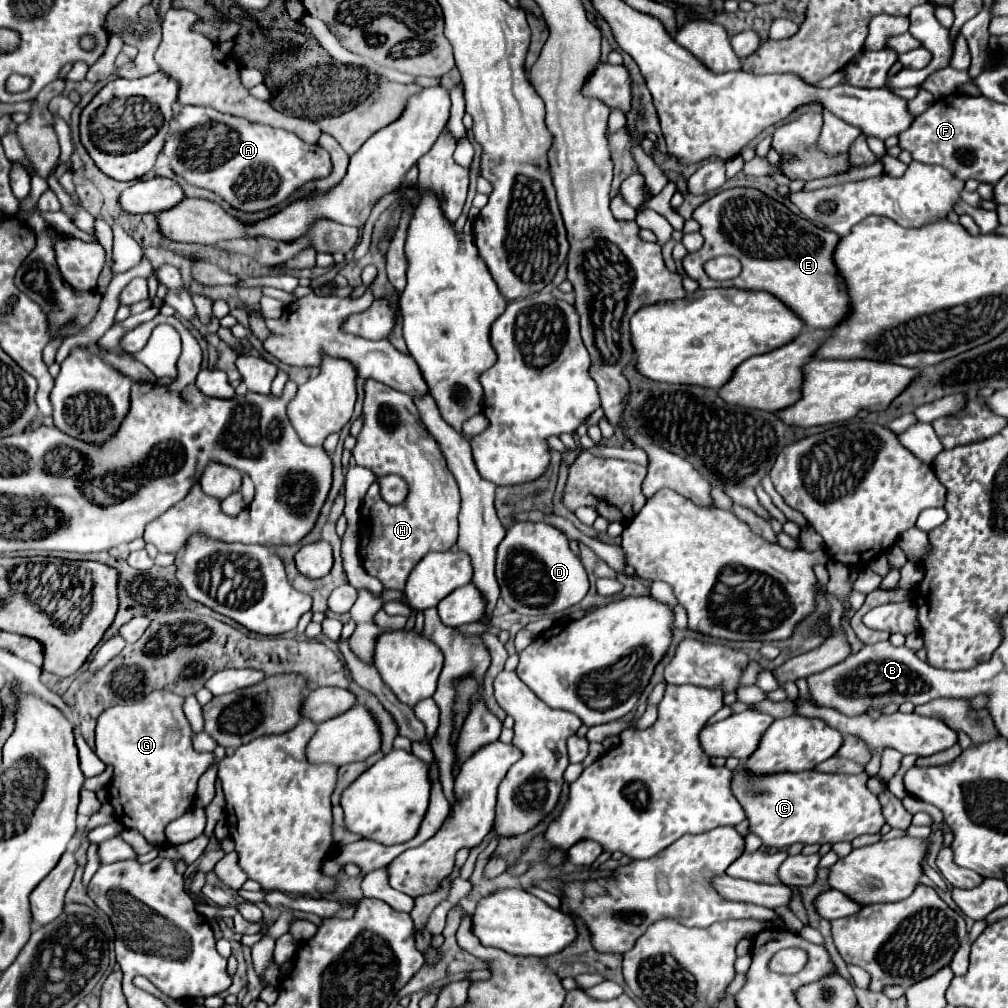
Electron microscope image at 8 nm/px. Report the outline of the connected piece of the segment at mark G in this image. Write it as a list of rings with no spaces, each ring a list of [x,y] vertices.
[[[151,692],[143,700],[111,706],[97,722],[97,756],[113,766],[109,802],[115,818],[137,830],[153,846],[165,846],[165,828],[183,816],[195,798],[199,776],[213,762],[213,754],[199,754],[191,746],[191,726],[181,710],[183,698],[171,692]]]

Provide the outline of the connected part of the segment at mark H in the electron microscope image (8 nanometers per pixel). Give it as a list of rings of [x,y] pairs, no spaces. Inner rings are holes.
[[[367,380],[365,382],[365,404],[363,404],[363,414],[365,414],[365,424],[363,430],[357,436],[357,444],[353,448],[353,458],[357,466],[369,468],[377,476],[385,474],[399,474],[407,486],[409,494],[405,502],[401,504],[387,504],[381,498],[379,492],[379,482],[373,482],[371,488],[367,490],[367,496],[363,500],[363,506],[359,510],[359,556],[363,562],[363,568],[381,580],[381,584],[387,590],[401,590],[405,588],[405,578],[413,570],[413,566],[429,552],[448,551],[458,539],[459,531],[459,506],[461,506],[461,496],[457,482],[453,474],[449,472],[445,464],[445,456],[433,440],[433,436],[427,432],[425,424],[421,422],[421,416],[417,412],[417,406],[413,398],[409,398],[403,392],[397,392],[377,380]]]

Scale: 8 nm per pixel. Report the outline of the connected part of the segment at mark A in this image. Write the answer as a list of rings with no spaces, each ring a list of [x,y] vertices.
[[[183,106],[181,112],[175,114],[173,124],[169,124],[169,136],[165,140],[163,152],[171,158],[171,170],[179,178],[187,180],[191,186],[207,188],[209,192],[217,194],[231,208],[239,212],[271,210],[277,204],[285,202],[287,196],[291,196],[303,184],[329,176],[333,168],[329,152],[325,152],[319,144],[313,144],[313,146],[305,144],[297,134],[287,132],[283,128],[253,124],[249,120],[243,120],[231,114],[221,114],[213,108],[203,108],[199,122],[189,124],[189,120],[185,120],[185,106]]]

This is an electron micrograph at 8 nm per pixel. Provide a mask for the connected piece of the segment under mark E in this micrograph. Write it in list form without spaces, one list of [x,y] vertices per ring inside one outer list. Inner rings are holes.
[[[755,188],[721,190],[703,202],[693,212],[693,218],[701,224],[705,244],[701,250],[683,258],[683,270],[689,278],[699,282],[699,288],[741,288],[769,292],[787,308],[797,312],[807,328],[827,330],[837,326],[847,316],[845,312],[849,310],[849,296],[831,262],[831,254],[839,242],[835,232],[819,228],[807,218],[795,216],[783,202]],[[715,256],[735,256],[743,266],[741,274],[725,282],[711,280],[703,266]]]

